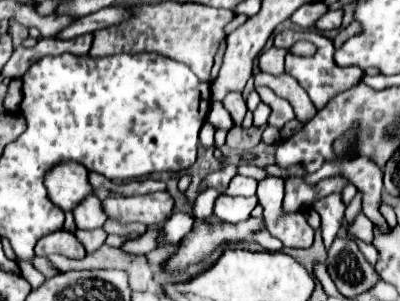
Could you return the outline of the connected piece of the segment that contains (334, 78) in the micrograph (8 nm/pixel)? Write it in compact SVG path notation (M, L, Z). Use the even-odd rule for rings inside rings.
M284 30L280 34L276 34L274 38L274 46L278 48L288 48L298 40L308 40L316 46L316 54L314 56L294 56L294 54L286 54L286 74L294 76L298 80L298 84L310 94L310 100L314 102L316 110L322 110L322 106L326 106L326 102L336 96L342 90L348 90L350 86L356 86L364 72L358 70L358 66L338 66L334 62L334 44L330 38L318 34L318 32L308 32L308 30Z

